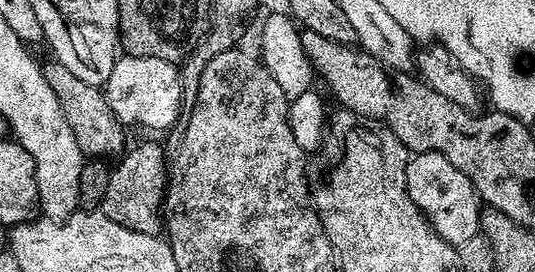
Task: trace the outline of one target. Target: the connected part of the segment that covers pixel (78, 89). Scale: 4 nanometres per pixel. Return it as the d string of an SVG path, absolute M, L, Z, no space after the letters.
M58 62L44 63L42 65L45 74L45 82L57 94L57 102L61 102L61 110L65 114L65 122L69 122L69 130L73 130L73 138L77 138L77 146L87 158L112 158L118 157L124 151L123 144L124 125L114 116L109 102L104 93L96 85L89 82L81 82L77 74L65 70Z

